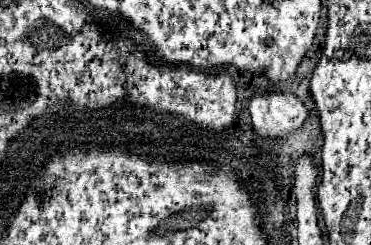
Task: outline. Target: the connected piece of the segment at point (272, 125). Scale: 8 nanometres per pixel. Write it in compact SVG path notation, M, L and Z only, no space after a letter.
M288 91L254 93L248 109L252 125L262 137L284 137L296 131L308 115L304 103Z

